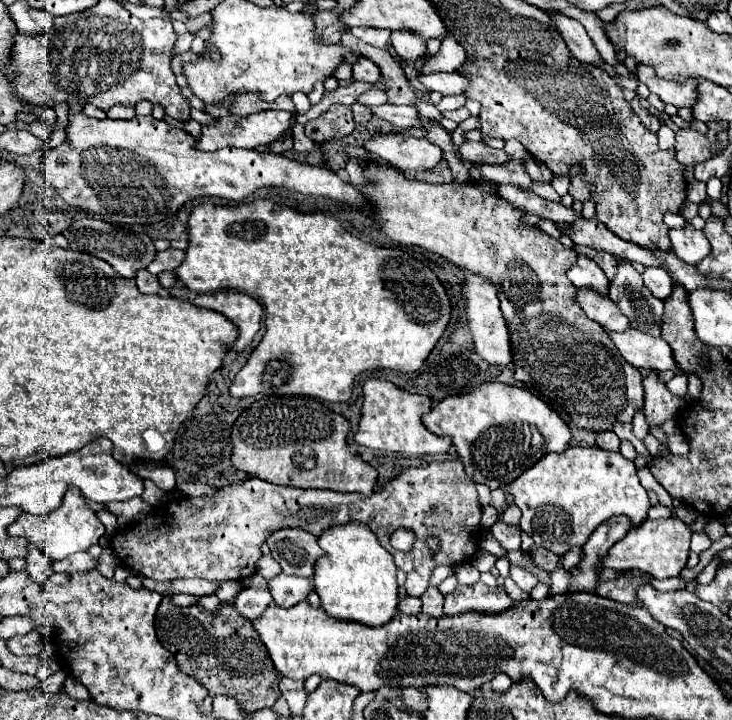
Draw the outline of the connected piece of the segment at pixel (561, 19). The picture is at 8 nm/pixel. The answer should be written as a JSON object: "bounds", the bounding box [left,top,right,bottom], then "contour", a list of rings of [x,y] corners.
{"bounds":[547,11,605,67],"contour":[[[547,11],[547,15],[551,17],[551,21],[555,23],[557,31],[559,31],[561,37],[565,39],[565,43],[569,45],[569,51],[571,51],[579,61],[589,63],[589,65],[595,65],[595,67],[603,67],[603,65],[605,65],[603,57],[599,55],[599,51],[595,49],[591,37],[587,35],[585,27],[583,27],[579,21],[571,19],[571,17],[567,17],[567,15],[559,13],[559,11]]]}

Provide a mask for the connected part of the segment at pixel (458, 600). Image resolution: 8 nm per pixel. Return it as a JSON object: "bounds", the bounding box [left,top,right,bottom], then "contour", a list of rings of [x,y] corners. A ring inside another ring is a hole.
{"bounds":[445,583,513,615],"contour":[[[485,583],[475,585],[457,585],[457,589],[445,595],[445,615],[457,615],[467,611],[485,611],[485,613],[499,613],[509,609],[513,601],[501,587],[487,587]]]}

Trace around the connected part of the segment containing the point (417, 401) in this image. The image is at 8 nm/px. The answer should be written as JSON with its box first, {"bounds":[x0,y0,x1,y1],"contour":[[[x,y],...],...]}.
{"bounds":[353,379,451,457],"contour":[[[367,379],[363,385],[361,421],[353,439],[369,449],[399,451],[409,457],[425,453],[445,453],[451,445],[451,439],[433,435],[423,427],[421,415],[427,411],[431,411],[431,399],[427,395],[413,395],[383,379]]]}

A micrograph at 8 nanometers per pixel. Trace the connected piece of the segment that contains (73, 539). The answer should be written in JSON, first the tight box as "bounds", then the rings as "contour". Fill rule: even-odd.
{"bounds":[7,487,105,561],"contour":[[[69,487],[59,509],[51,511],[49,515],[23,513],[23,515],[19,515],[19,519],[13,525],[9,525],[7,533],[11,537],[25,537],[29,543],[33,543],[43,553],[47,553],[51,557],[51,561],[59,561],[73,553],[87,551],[91,545],[97,545],[99,537],[105,533],[105,527],[97,519],[95,511],[85,503],[81,491],[77,487]]]}

